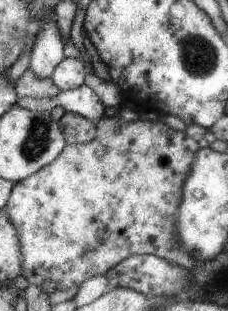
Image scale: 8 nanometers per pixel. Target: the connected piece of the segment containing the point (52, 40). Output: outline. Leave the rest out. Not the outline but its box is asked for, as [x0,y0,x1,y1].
[32,17,64,78]

